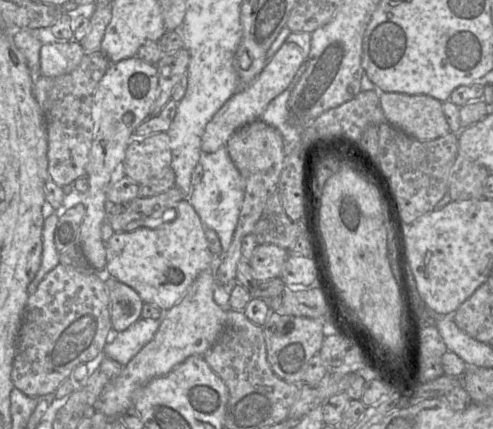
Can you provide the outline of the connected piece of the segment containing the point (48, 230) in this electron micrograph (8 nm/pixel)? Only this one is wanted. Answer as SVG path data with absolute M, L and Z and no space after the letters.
M57 210L43 221L41 264L28 286L28 295L33 294L45 275L59 264L59 251L54 243L54 231L59 220Z

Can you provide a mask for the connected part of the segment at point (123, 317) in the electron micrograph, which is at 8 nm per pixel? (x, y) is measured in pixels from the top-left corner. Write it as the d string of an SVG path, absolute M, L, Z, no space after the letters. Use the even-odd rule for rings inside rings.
M105 276L105 285L112 328L116 333L123 332L141 319L144 302L133 288L115 278Z

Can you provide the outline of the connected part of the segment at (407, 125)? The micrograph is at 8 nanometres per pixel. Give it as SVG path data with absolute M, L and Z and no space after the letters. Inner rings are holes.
M380 92L379 99L388 123L420 141L452 133L442 102L432 96Z

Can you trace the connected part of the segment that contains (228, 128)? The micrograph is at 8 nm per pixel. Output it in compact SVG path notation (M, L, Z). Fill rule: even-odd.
M291 32L274 56L267 60L257 78L246 88L239 89L216 112L205 127L201 138L202 153L214 153L224 147L228 139L242 127L260 119L269 103L281 94L305 63L310 52L311 33Z

